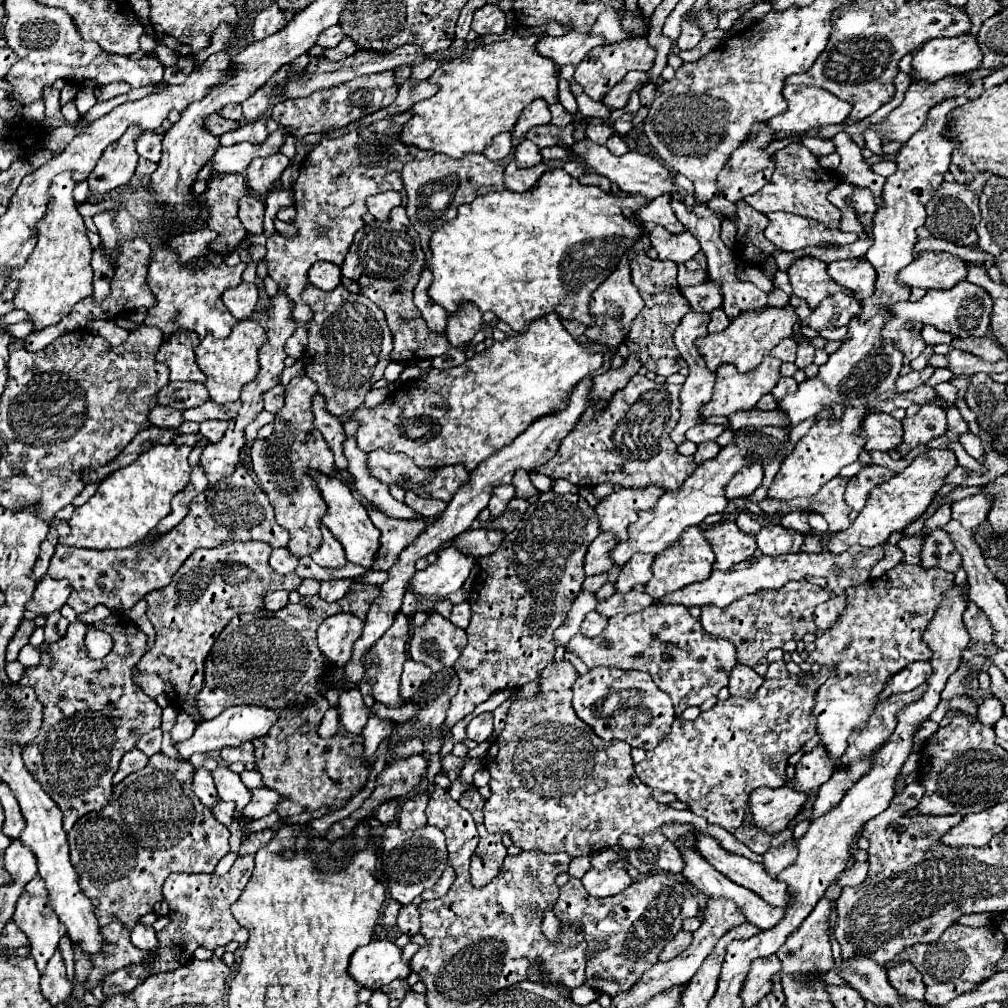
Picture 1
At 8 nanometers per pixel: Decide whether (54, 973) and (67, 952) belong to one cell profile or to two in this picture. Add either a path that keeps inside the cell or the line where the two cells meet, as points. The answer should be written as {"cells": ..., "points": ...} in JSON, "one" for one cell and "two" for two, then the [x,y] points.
{"cells":"two","points":[[59,950],[62,954],[68,977],[71,980]]}

